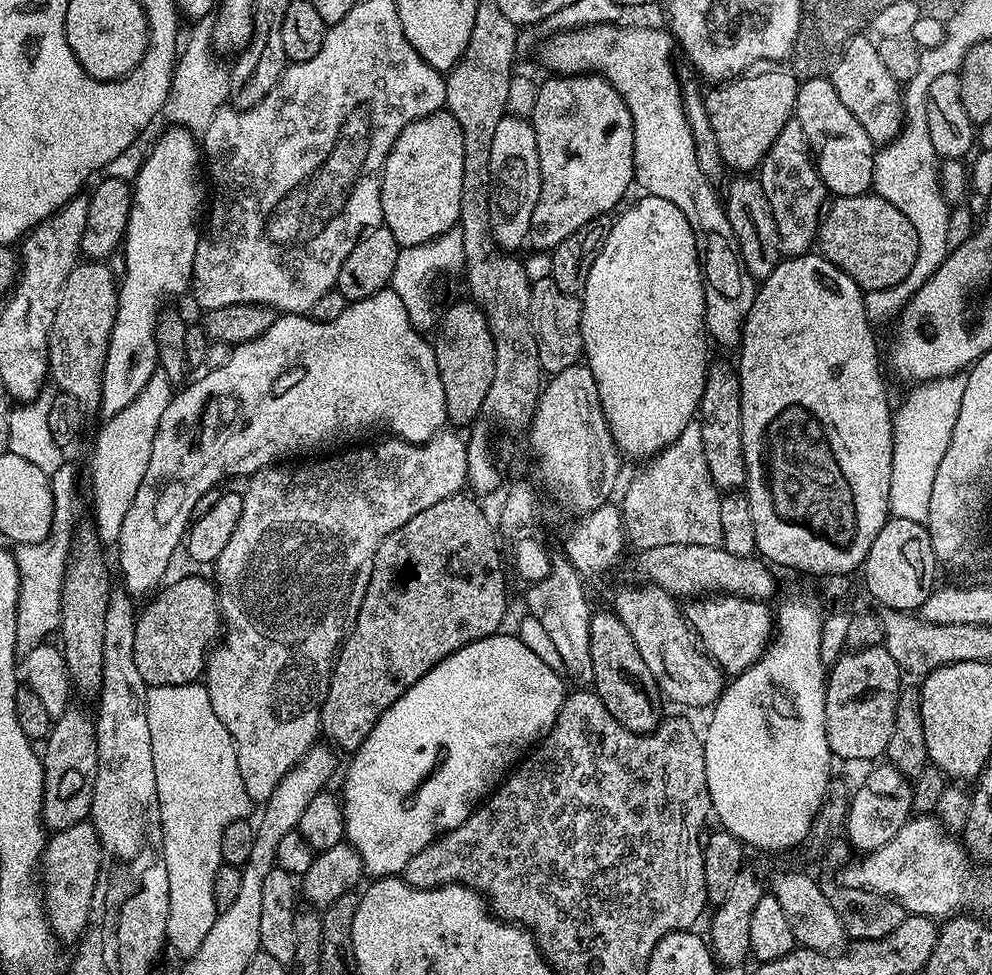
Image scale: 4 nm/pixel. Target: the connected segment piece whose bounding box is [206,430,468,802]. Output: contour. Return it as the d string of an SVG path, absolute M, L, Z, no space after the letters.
M451 430L439 432L434 438L430 438L424 444L411 444L405 440L395 438L384 438L377 448L356 448L360 446L352 446L347 450L341 451L339 454L329 455L327 458L316 458L313 464L304 464L308 462L300 462L297 468L284 468L288 466L273 466L271 468L263 468L261 472L255 472L248 481L248 488L245 490L242 502L242 518L238 520L238 526L234 528L234 534L230 536L230 542L226 542L222 554L218 554L214 565L214 583L216 585L216 600L220 603L220 614L222 617L222 639L213 647L208 654L208 663L206 665L206 687L210 694L210 706L214 706L214 714L218 714L218 719L222 721L222 726L226 726L226 730L230 730L230 738L236 747L238 754L238 770L242 774L242 782L246 786L246 794L254 802L263 802L270 798L270 794L274 794L274 790L278 786L278 782L282 782L282 778L286 778L286 774L290 771L308 753L312 745L317 743L318 733L320 732L320 711L325 704L324 699L329 692L330 678L332 677L332 666L336 662L336 654L340 651L340 645L344 643L344 639L348 636L348 632L354 626L354 622L358 618L358 610L362 606L362 598L366 594L366 586L370 582L370 574L374 570L374 554L378 554L378 546L382 546L382 542L390 534L394 534L394 530L398 530L402 526L406 526L406 522L410 522L410 518L414 518L414 514L422 514L422 510L430 510L430 506L434 506L434 502L442 502L442 498L450 498L457 495L467 485L468 482L468 446L465 437L462 435L455 436Z

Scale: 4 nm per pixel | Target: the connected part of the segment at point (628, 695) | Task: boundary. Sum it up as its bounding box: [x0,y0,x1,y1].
[590,611,662,732]

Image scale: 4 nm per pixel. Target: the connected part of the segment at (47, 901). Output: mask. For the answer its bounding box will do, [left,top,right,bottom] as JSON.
[42,822,100,942]

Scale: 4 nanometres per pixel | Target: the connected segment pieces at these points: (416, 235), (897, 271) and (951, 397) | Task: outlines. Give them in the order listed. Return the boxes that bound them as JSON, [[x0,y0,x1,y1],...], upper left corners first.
[[380,110,462,248],[819,194,918,293],[888,375,964,524]]

